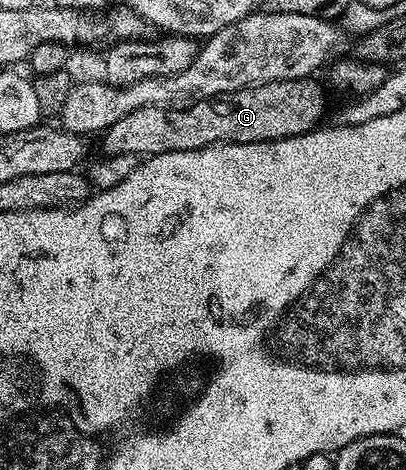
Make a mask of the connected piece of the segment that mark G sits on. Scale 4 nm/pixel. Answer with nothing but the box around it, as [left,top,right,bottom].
[103,78,326,157]

